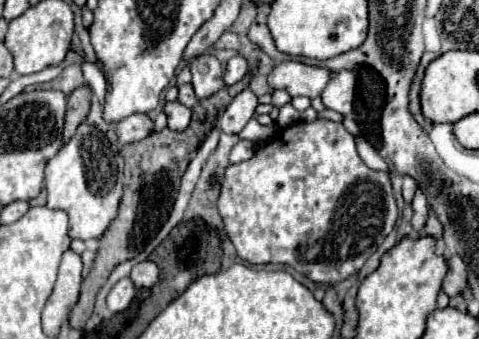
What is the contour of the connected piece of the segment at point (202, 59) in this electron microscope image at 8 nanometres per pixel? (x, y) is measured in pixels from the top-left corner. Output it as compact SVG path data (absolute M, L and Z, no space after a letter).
M201 54L201 56L193 58L191 74L193 74L191 84L193 84L199 100L213 96L217 90L221 90L225 86L223 68L213 54Z

